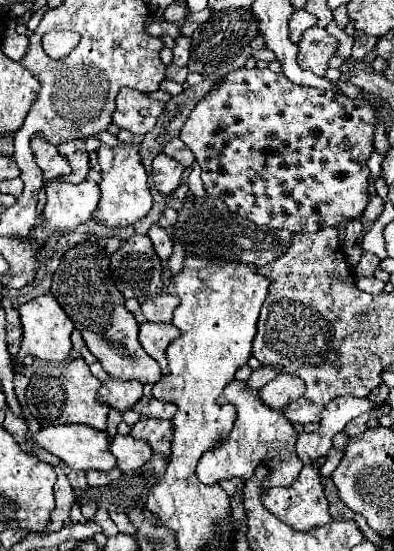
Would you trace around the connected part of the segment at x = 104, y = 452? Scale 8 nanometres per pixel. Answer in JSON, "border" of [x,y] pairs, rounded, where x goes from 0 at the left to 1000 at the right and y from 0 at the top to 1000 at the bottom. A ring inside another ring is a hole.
{"border":[[[142,771],[142,775],[112,775],[81,793],[107,815],[127,819],[132,826],[152,829],[162,840],[173,840],[183,851],[203,855],[279,855],[294,848],[294,833],[279,819],[279,793],[269,782],[239,782],[239,775],[218,771]]]}

